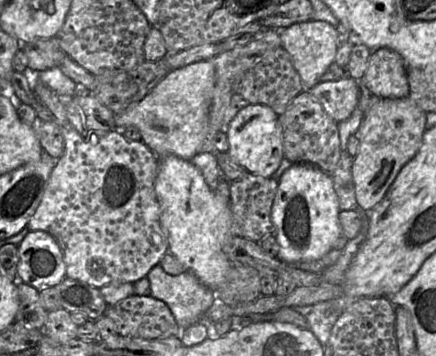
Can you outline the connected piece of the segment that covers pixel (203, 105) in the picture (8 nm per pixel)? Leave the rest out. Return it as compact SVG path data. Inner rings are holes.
M211 59L171 70L137 105L115 114L116 131L135 126L142 136L141 141L159 159L175 155L190 160L202 153L202 143L208 132L210 97L214 84L215 66Z

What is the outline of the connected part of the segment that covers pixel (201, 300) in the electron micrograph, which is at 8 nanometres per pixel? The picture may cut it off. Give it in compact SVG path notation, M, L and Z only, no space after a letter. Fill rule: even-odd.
M159 263L147 277L151 285L150 296L168 305L181 329L199 322L211 305L219 300L216 293L190 271L171 275Z

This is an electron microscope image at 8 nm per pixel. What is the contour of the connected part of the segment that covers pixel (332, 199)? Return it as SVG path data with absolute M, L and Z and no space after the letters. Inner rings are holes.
M293 163L278 180L278 189L272 206L271 218L279 244L278 258L287 265L299 265L322 258L334 248L334 244L343 234L339 213L339 200L331 175L309 164Z

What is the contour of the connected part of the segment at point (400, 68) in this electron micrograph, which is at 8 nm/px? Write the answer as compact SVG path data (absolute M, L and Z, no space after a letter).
M390 48L371 51L361 82L377 98L404 98L409 95L407 66L402 56Z

